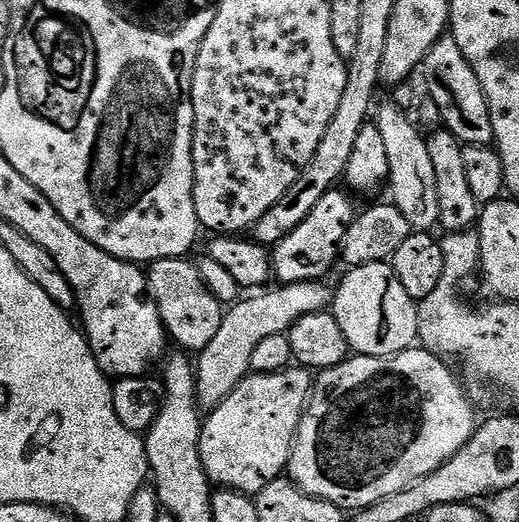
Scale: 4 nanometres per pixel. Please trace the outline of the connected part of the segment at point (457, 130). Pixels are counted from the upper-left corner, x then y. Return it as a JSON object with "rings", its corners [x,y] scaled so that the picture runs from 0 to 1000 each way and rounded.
{"rings":[[[869,67],[848,71],[819,109],[815,142],[819,163],[827,169],[827,186],[850,222],[848,238],[877,259],[890,280],[950,278],[950,245],[946,243],[946,213],[938,197],[938,182],[923,159],[923,144],[908,136],[908,121],[892,107],[884,82]]]}

